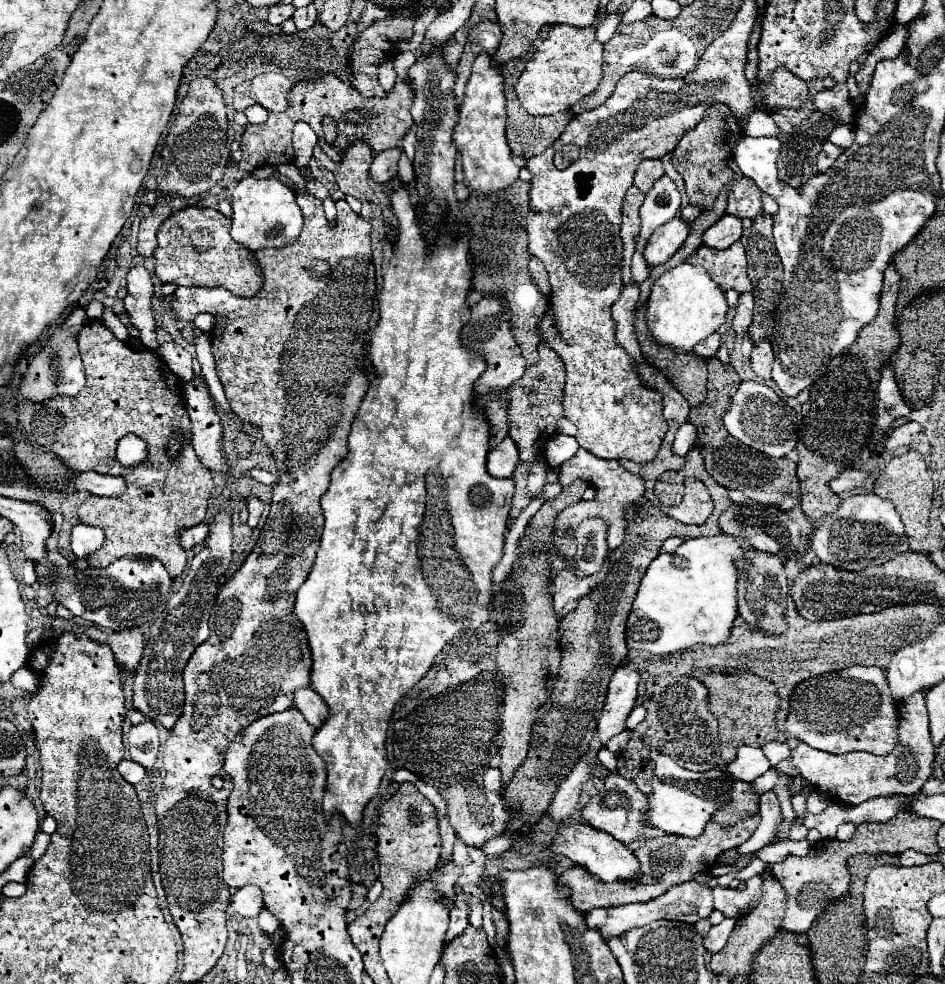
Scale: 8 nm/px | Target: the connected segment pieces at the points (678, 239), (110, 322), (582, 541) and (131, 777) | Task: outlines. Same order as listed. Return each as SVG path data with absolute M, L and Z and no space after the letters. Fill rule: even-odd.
M679 215L675 219L671 219L671 223L665 223L663 227L659 227L651 239L645 245L643 257L647 259L649 267L661 265L665 263L685 241L685 237L689 235L689 223L683 223L679 219Z
M107 307L107 309L103 311L101 321L103 321L103 325L105 325L105 327L107 327L107 329L109 329L109 331L119 339L119 341L125 343L125 341L129 339L129 331L127 331L127 327L125 327L123 321L113 313L113 309Z
M585 519L577 531L577 555L575 563L585 577L599 573L607 555L607 525L601 519Z
M121 761L121 763L117 765L117 769L119 769L119 773L123 775L123 779L125 779L127 783L131 783L131 785L137 785L137 783L147 775L147 769L145 769L143 765L135 763L135 761Z

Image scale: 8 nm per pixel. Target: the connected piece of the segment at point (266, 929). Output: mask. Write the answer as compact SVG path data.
M263 909L263 911L259 913L257 921L259 921L259 929L261 929L269 939L273 939L275 931L281 927L281 925L279 925L279 921L277 921L277 919L267 911L267 909Z

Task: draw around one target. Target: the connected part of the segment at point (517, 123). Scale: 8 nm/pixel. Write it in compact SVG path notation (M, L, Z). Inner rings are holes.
M513 59L513 61L507 61L505 65L501 65L501 75L505 79L505 95L507 95L507 143L513 151L513 155L531 159L535 155L541 155L545 149L549 149L559 139L559 135L565 131L567 123L571 121L573 113L563 111L563 113L547 115L547 117L535 117L535 115L529 115L527 111L523 111L521 103L517 103L517 95L515 95L515 87L513 87L513 83L521 75L521 71L523 71L523 59Z

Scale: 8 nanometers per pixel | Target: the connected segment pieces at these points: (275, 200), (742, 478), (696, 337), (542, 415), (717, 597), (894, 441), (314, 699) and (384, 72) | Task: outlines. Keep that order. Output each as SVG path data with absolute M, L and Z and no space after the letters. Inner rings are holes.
M243 177L231 195L231 207L233 207L233 227L231 237L235 243L259 251L265 247L285 247L291 245L301 229L303 229L303 215L299 205L295 203L295 191L287 185L283 185L279 179L257 179L257 177Z
M716 357L707 360L708 382L707 401L699 407L693 407L689 413L689 423L697 427L697 447L703 451L703 459L707 465L707 473L719 481L719 485L727 489L737 489L745 493L753 501L763 501L765 505L783 507L783 511L791 511L795 505L799 505L799 491L791 491L789 485L783 483L797 483L795 469L797 465L789 461L787 457L769 457L765 453L753 451L747 445L733 439L727 429L723 427L723 415L727 407L731 405L731 398L736 393L741 382L735 369L729 365L721 365Z
M683 263L661 275L647 301L647 329L659 345L669 345L681 351L693 351L693 347L717 331L725 323L729 307L725 293L711 281L701 267Z
M539 345L539 361L531 365L523 379L511 387L509 393L509 437L515 441L519 449L521 463L531 463L535 455L545 451L545 443L549 435L557 431L557 423L563 415L563 387L565 387L565 367L555 351L547 349L547 345ZM541 377L541 379L539 379Z
M717 535L687 539L675 553L661 553L641 579L627 621L627 647L669 655L695 645L721 645L731 637L737 607L737 561L745 559L745 547L737 537Z
M905 423L901 427L897 427L889 439L885 441L887 449L899 449L899 447L911 447L911 437L917 437L921 433L921 425L919 423Z
M299 687L295 691L293 707L299 709L303 713L303 717L313 727L319 727L323 723L323 719L327 717L327 705L323 703L323 699L311 687Z
M393 59L383 61L383 65L379 67L379 73L377 73L379 83L381 83L381 87L383 87L387 93L389 93L389 91L395 87L395 83L397 83L397 75L395 75L391 63L393 63Z

